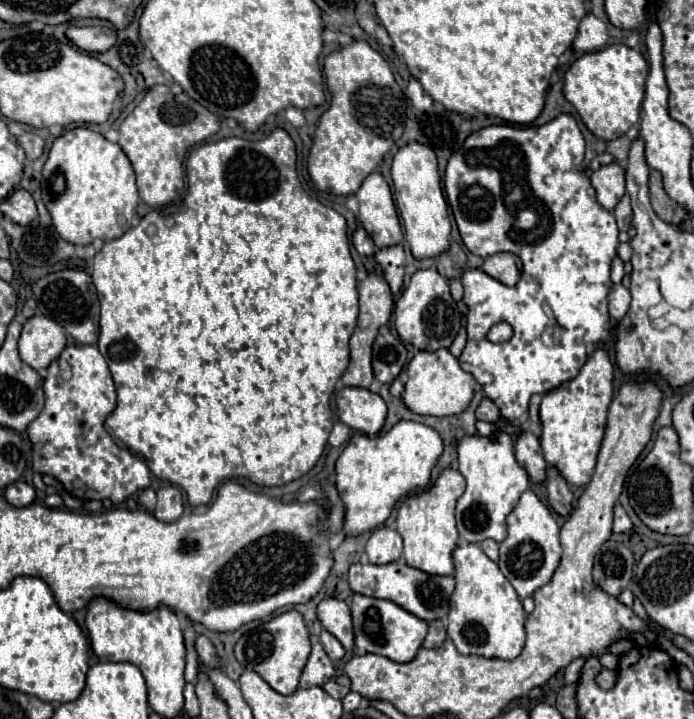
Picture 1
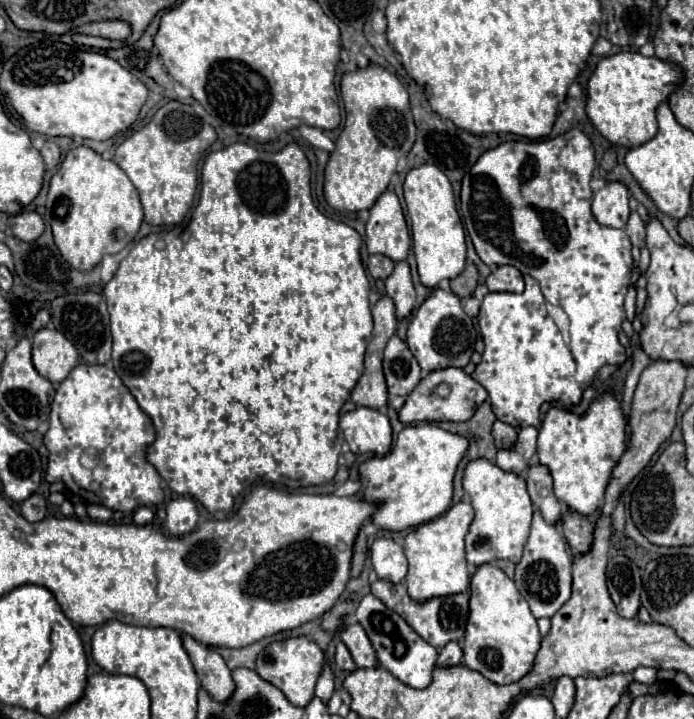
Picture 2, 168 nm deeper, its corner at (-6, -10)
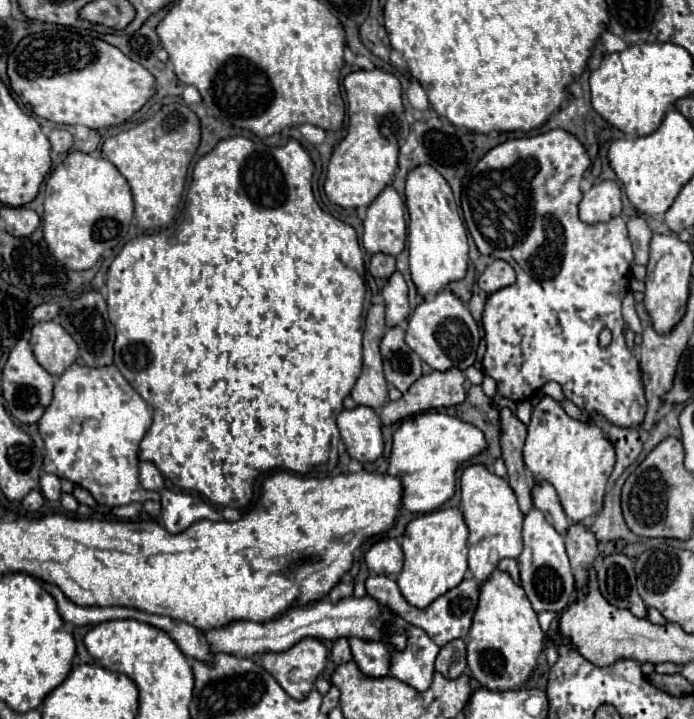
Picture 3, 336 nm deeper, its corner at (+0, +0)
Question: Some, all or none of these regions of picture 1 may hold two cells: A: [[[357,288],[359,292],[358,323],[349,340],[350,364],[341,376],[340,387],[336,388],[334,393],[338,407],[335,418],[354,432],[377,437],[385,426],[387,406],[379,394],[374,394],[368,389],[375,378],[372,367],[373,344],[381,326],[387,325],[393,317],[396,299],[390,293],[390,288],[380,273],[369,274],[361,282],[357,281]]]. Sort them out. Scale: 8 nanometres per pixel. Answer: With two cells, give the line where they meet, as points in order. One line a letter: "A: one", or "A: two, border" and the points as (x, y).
A: two, border (340, 386), (363, 387), (367, 389)

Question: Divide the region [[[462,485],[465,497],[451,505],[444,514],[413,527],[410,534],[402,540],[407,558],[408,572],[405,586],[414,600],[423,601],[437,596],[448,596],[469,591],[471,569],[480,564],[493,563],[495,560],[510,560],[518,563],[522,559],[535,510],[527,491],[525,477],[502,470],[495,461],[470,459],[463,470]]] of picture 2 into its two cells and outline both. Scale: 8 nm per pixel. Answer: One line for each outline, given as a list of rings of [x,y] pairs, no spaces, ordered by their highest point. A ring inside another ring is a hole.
[[[470,459],[463,470],[462,485],[465,496],[472,503],[474,518],[465,537],[465,555],[471,569],[495,560],[510,560],[518,563],[522,559],[535,510],[527,491],[525,477],[502,470],[495,461]]]
[[[465,496],[444,514],[413,527],[402,540],[408,564],[404,583],[410,597],[423,601],[469,591],[471,568],[465,555],[465,537],[473,518],[472,503]]]

